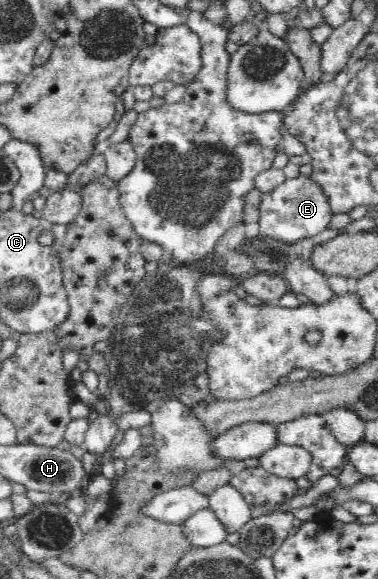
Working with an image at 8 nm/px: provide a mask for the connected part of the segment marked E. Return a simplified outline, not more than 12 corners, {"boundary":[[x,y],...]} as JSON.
{"boundary":[[312,178],[263,194],[260,236],[293,244],[329,227],[328,196]]}

